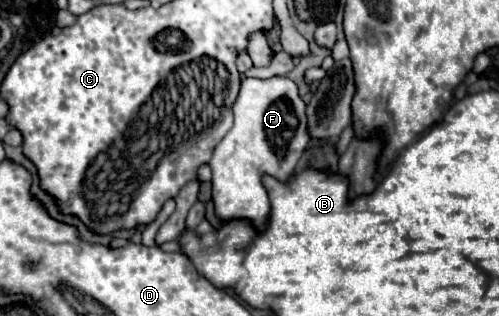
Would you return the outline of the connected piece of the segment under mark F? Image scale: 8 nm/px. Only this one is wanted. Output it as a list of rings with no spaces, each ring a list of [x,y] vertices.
[[[271,76],[269,80],[241,80],[241,90],[233,104],[233,126],[215,146],[209,162],[213,170],[211,182],[215,182],[215,212],[221,220],[225,220],[225,216],[249,216],[253,224],[265,220],[269,196],[265,196],[265,188],[261,188],[261,172],[269,172],[269,176],[277,176],[277,180],[285,180],[285,176],[293,174],[309,144],[305,108],[307,104],[299,96],[299,86],[291,78]]]

